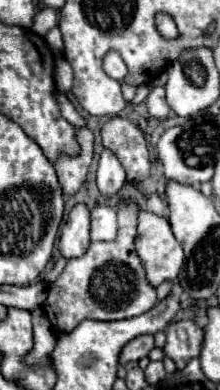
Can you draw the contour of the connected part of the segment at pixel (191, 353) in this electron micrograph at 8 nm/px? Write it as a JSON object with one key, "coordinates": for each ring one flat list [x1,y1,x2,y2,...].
{"coordinates":[[175,321,167,327,165,333,167,345,163,353,175,361,179,371,189,363,189,359,199,357,203,347,203,329,195,321]]}

